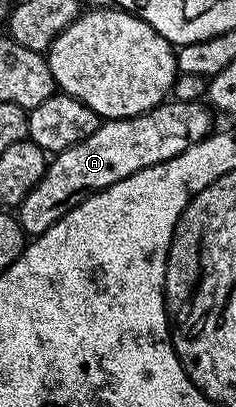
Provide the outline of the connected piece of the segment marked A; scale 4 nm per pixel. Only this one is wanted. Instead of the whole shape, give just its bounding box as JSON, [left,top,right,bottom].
[17,99,212,235]

